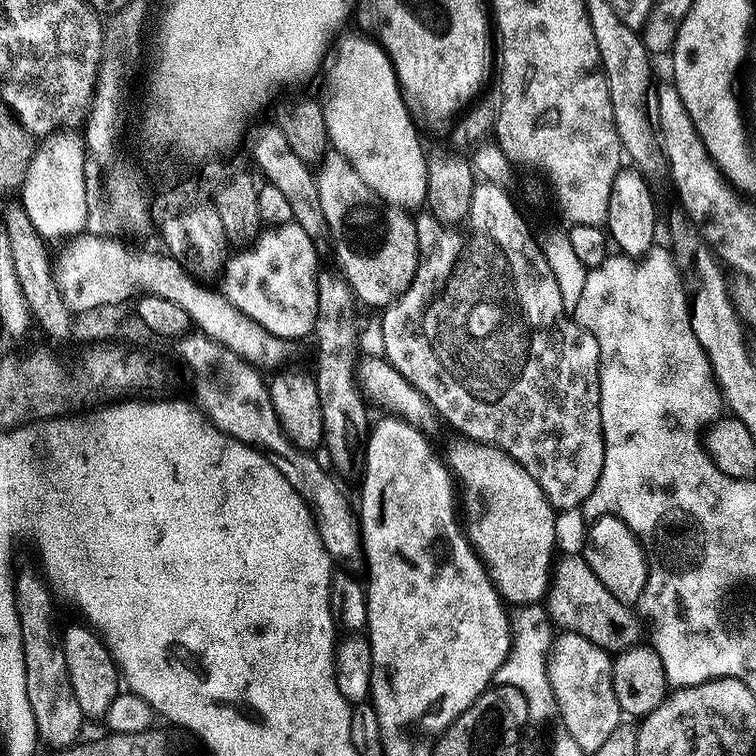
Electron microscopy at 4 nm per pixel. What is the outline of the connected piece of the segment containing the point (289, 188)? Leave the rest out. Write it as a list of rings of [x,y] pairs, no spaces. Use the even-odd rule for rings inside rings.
[[[277,126],[266,129],[257,138],[252,154],[256,158],[257,166],[264,171],[263,179],[267,183],[273,184],[290,201],[290,210],[295,224],[302,226],[302,230],[306,230],[306,234],[310,234],[310,238],[316,244],[317,249],[324,250],[327,244],[329,247],[330,240],[326,218],[322,214],[322,206],[318,198],[317,175],[308,164],[291,152],[290,145],[286,142],[282,130]]]

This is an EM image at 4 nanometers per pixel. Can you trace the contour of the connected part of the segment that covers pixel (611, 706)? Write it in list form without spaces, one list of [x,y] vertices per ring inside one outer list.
[[[561,631],[548,651],[550,690],[554,690],[558,702],[560,724],[570,730],[570,738],[582,746],[585,754],[598,750],[598,746],[602,746],[602,742],[606,742],[606,738],[610,738],[622,723],[618,698],[614,694],[612,661],[609,653],[573,632]]]

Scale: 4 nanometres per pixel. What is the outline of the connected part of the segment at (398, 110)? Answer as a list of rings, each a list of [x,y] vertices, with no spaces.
[[[348,36],[339,41],[331,57],[332,69],[328,72],[328,89],[322,97],[326,130],[329,145],[340,152],[358,170],[358,178],[378,194],[390,206],[411,210],[425,203],[428,198],[428,161],[424,148],[420,145],[420,136],[416,133],[417,121],[404,105],[404,95],[400,93],[400,84],[396,81],[396,72],[388,53],[380,47],[375,39],[367,40],[364,36]]]

